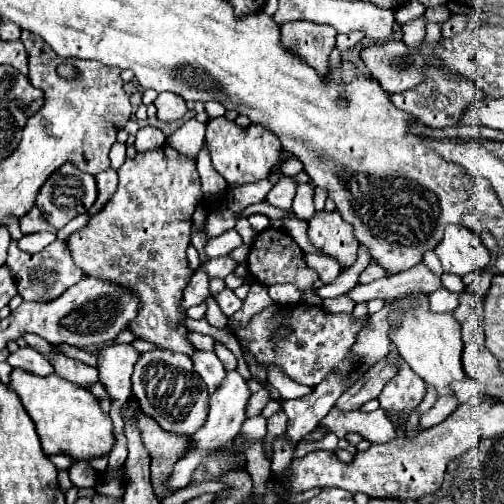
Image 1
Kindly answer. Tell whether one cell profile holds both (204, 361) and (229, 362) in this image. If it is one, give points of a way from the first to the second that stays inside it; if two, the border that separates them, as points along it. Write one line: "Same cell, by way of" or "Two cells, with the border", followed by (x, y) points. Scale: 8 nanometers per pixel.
Two cells, with the border (214, 351), (215, 354), (219, 357), (219, 360), (221, 360), (221, 362), (223, 363), (223, 366), (225, 367), (226, 371)

